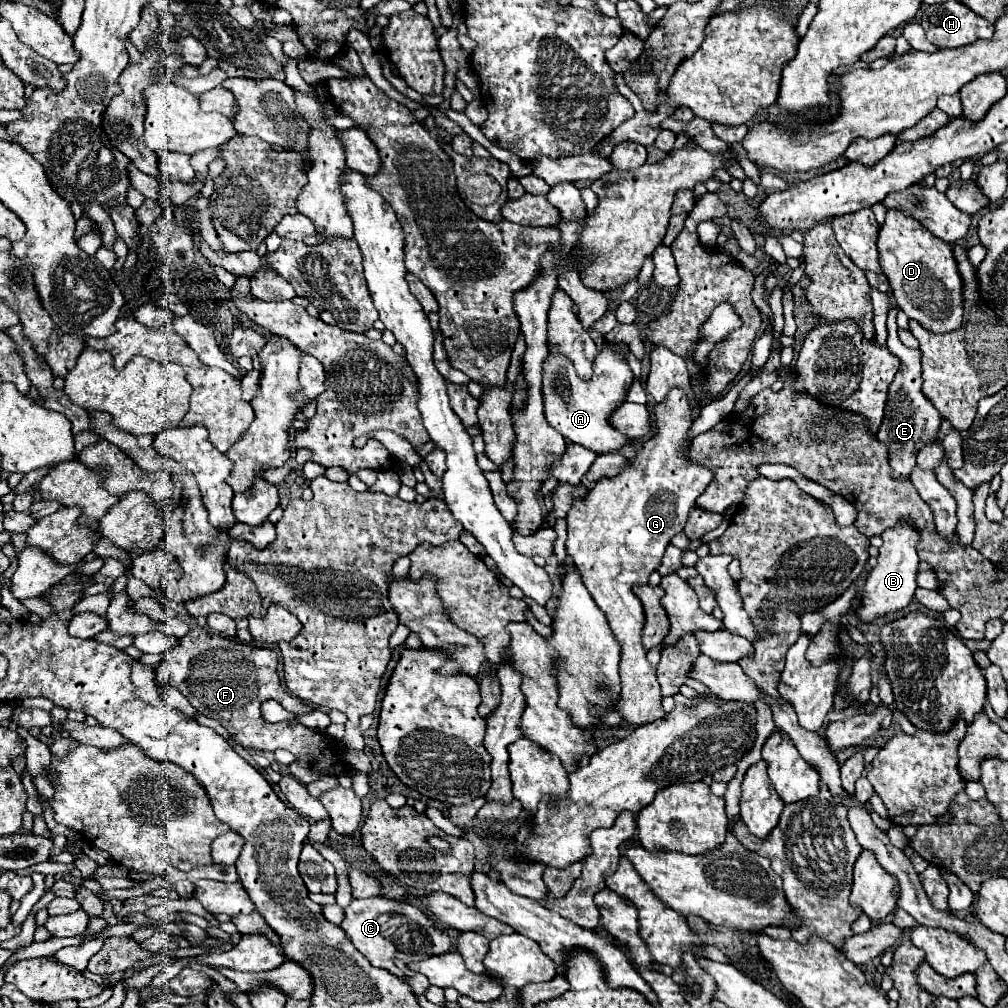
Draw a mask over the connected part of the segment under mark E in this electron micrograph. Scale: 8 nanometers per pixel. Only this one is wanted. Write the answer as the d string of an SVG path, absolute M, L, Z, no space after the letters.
M894 306L887 317L887 347L893 355L901 359L901 369L895 375L891 387L889 387L889 397L887 397L887 409L885 409L885 419L877 431L877 439L883 441L889 447L889 459L893 467L893 477L895 479L905 479L909 477L911 469L915 467L915 455L919 447L927 441L933 441L941 423L939 411L923 397L921 391L921 353L915 349L907 349L899 337L897 337L896 316L898 309Z

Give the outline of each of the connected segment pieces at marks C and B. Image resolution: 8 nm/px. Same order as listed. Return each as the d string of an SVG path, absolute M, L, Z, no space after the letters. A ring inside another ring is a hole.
M387 897L353 899L351 905L345 907L345 919L341 923L341 929L347 933L351 943L371 961L371 965L383 967L383 969L391 971L393 975L401 977L403 981L407 981L407 975L401 973L395 959L399 959L403 965L409 967L411 963L417 963L421 959L435 957L435 955L443 955L451 949L451 939L447 937L447 933L437 929L425 917L425 913L421 909L417 909L409 903L387 899ZM409 917L415 917L413 927L407 925Z
M901 517L891 529L883 531L881 539L883 539L883 545L879 547L877 567L873 567L867 577L867 583L863 587L863 607L857 611L857 615L863 621L873 621L879 615L903 609L905 605L909 605L909 601L917 589L919 529L915 529L915 525L909 517Z

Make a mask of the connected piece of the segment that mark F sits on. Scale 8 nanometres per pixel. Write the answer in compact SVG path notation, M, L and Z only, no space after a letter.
M201 627L191 629L181 641L179 647L169 651L163 663L157 667L157 683L177 687L189 703L203 715L217 719L241 747L255 751L275 751L287 749L297 761L289 765L289 773L303 781L305 785L325 777L349 773L351 767L341 755L341 747L335 739L319 729L309 729L299 723L299 719L289 719L283 723L267 723L261 717L259 705L265 699L279 701L287 711L295 715L307 715L315 707L291 695L277 675L277 653L269 647L255 647L249 643L237 643L237 639L227 639L217 633L205 631Z

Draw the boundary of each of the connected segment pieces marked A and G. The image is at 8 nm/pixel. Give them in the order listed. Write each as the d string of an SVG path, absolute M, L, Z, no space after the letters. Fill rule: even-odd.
M609 343L609 349L601 349L593 361L591 381L583 381L575 373L571 361L567 361L563 353L555 353L555 349L549 347L547 361L543 361L543 403L547 423L551 423L551 427L555 427L567 441L579 443L597 453L607 453L623 447L629 439L613 429L607 419L611 411L615 411L625 401L629 385L633 383L627 355L627 345Z
M673 387L665 401L655 403L651 407L655 431L653 435L637 449L635 457L627 461L627 465L615 477L601 477L593 489L573 501L573 507L567 515L567 555L573 559L575 567L579 569L585 587L589 589L595 603L607 615L609 627L615 639L621 643L621 703L619 709L623 719L633 725L643 725L665 717L661 709L661 689L655 679L655 667L647 663L645 649L641 645L641 629L643 629L643 605L631 591L633 585L643 585L649 581L649 575L659 567L663 553L671 539L683 531L687 523L689 509L695 505L695 499L707 489L713 473L711 469L699 465L697 461L689 459L689 429L693 425L693 407L687 393L681 387Z

